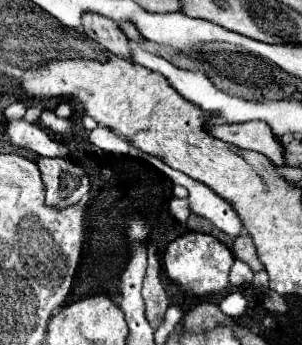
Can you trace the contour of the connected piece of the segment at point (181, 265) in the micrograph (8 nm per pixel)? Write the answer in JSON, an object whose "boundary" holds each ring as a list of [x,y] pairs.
{"boundary":[[[190,231],[178,239],[174,239],[164,253],[164,269],[166,275],[188,295],[206,297],[210,293],[218,293],[230,285],[230,267],[234,263],[232,251],[220,243],[212,235]]]}

